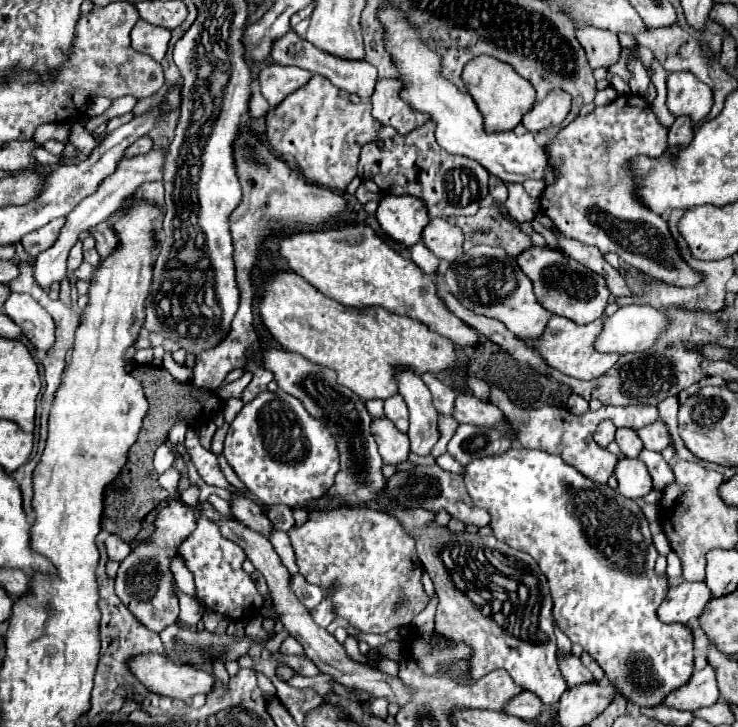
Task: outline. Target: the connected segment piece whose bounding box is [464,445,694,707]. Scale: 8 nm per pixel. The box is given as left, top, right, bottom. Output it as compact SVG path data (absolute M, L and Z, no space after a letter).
M516 445L516 447L512 447L510 451L506 451L502 455L490 455L486 459L474 459L474 463L468 463L464 467L464 483L466 483L468 495L472 497L472 503L482 507L482 509L486 509L490 513L490 517L492 517L490 519L492 535L498 541L506 543L508 547L524 551L524 553L534 557L534 561L542 569L544 577L548 579L552 601L554 601L554 619L556 619L558 627L570 637L572 643L582 645L582 649L588 651L598 661L598 665L604 669L606 677L618 687L618 691L622 695L630 697L638 707L652 707L652 705L660 705L662 699L670 691L682 687L690 679L690 675L694 671L694 655L692 655L694 639L692 639L692 631L686 625L680 625L680 623L666 625L666 623L662 623L656 617L656 605L660 605L664 601L666 591L668 591L670 585L668 585L668 577L666 575L656 575L656 571L654 571L654 563L656 563L658 551L652 545L652 535L648 531L648 521L646 521L646 517L644 517L644 513L642 513L642 509L638 507L636 501L626 499L616 489L610 489L604 483L594 483L592 479L588 479L580 471L576 471L572 465L562 461L558 455L550 455L550 453L538 451L538 449L526 449L522 445Z

